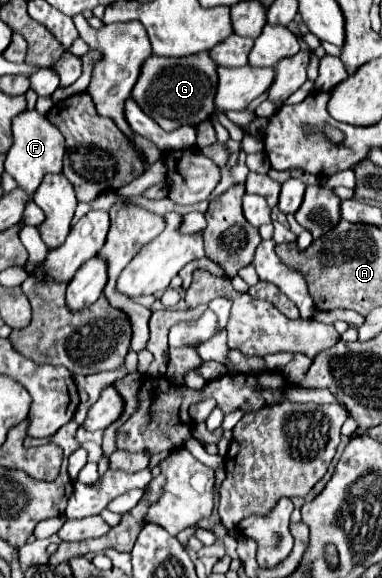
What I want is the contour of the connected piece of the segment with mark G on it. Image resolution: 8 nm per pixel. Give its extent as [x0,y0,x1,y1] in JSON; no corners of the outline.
[132,51,218,131]

